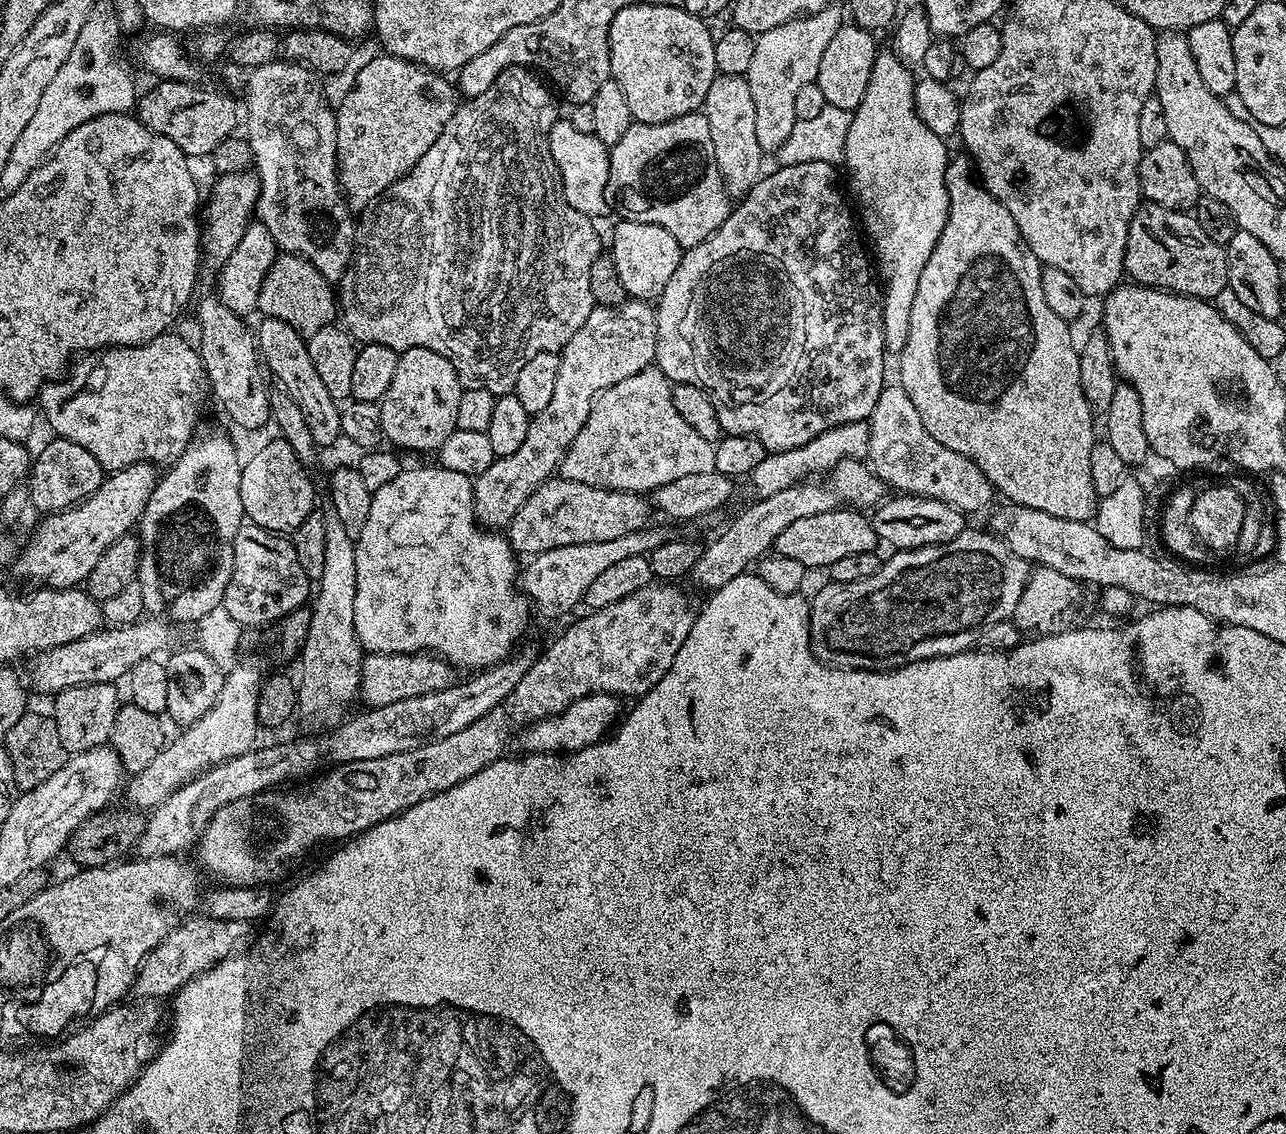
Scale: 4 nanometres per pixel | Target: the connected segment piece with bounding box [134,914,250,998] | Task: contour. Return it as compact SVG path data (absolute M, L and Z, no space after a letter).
M199 914L185 919L173 932L166 934L140 964L136 972L135 995L140 998L171 997L186 982L199 978L215 964L222 963L225 957L233 955L240 946L238 944L249 939L248 929L250 924L246 921L223 921Z

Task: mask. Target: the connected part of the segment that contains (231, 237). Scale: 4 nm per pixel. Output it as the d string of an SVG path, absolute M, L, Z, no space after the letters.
M251 171L219 175L216 180L212 197L209 200L207 197L200 222L201 255L206 270L220 270L232 256L257 209L260 195L260 179Z

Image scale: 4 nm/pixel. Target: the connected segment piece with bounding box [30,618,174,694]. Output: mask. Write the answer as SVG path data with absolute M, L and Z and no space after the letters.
M141 618L132 624L104 626L100 631L66 642L65 645L35 653L32 661L32 684L40 692L57 694L71 687L86 686L90 683L116 684L129 675L132 667L143 659L150 659L172 640L171 623L160 618Z

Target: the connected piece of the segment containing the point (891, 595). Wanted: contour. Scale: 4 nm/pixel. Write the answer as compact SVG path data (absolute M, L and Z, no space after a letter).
M966 530L945 544L896 550L869 577L849 584L826 583L825 588L818 589L816 597L810 600L814 650L826 646L832 653L842 652L844 644L846 652L866 654L866 650L872 650L875 656L904 648L924 648L924 654L933 652L935 656L949 656L958 647L971 649L976 644L976 633L992 622L1009 619L1015 613L1030 573L1029 561L1014 554L1014 550L1006 547L1003 540L993 536L991 531L983 531Z

